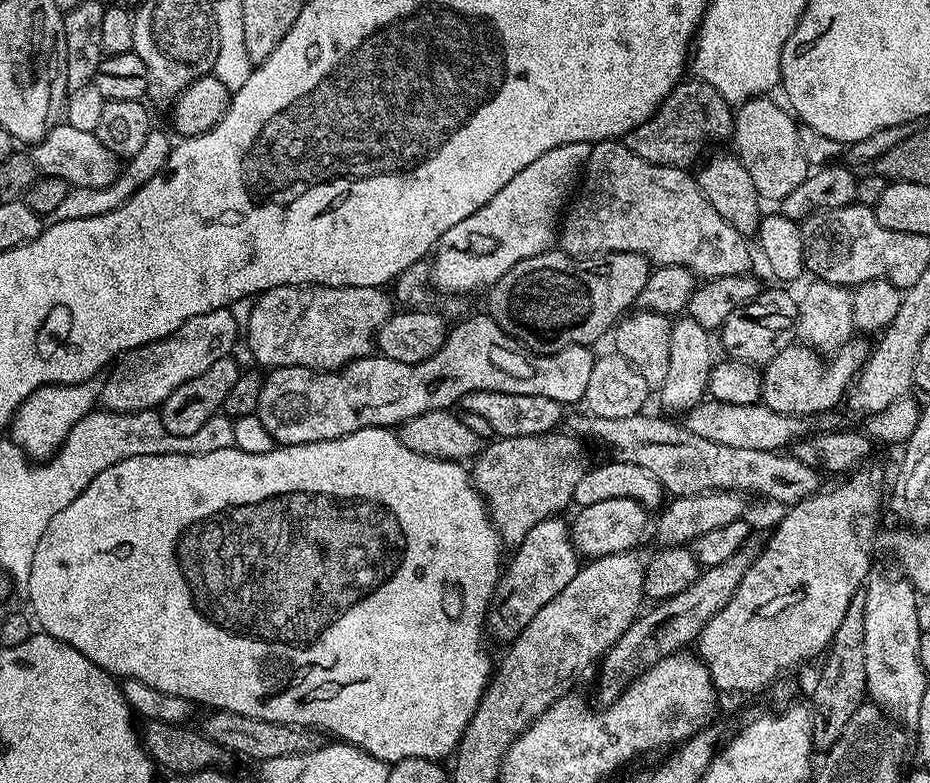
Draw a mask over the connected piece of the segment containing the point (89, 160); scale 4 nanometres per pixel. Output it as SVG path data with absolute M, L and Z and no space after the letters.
M66 122L57 124L49 130L46 138L31 145L30 155L37 173L62 178L70 186L77 188L108 188L119 178L122 171L121 157L106 150L95 132L74 130L74 126Z

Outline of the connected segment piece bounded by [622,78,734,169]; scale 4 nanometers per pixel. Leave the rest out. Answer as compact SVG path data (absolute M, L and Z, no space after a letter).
M688 78L673 88L660 104L660 109L642 126L632 128L623 137L623 144L638 158L651 164L665 164L671 168L687 169L697 163L696 155L704 148L704 140L725 140L732 135L733 105L727 104L714 86Z

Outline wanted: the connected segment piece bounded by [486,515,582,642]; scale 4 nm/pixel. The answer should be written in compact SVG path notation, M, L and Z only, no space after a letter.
M559 515L538 522L520 544L515 545L512 561L507 561L500 577L500 585L488 605L487 631L496 640L511 642L526 630L526 622L556 597L561 590L574 579L574 574L582 566L582 557L576 551L576 543L572 541L572 530L569 521L562 520Z

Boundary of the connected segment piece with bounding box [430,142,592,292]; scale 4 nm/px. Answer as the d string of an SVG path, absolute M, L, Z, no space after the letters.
M570 142L542 154L526 170L514 174L486 206L470 214L470 218L462 218L458 226L450 226L436 243L430 260L431 287L444 292L487 290L518 262L549 251L558 240L558 225L569 199L568 191L575 180L577 183L578 174L585 171L591 153L592 144Z

